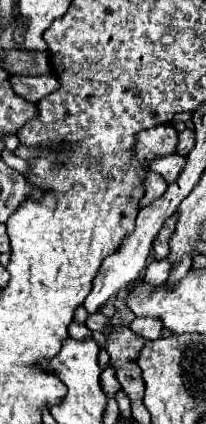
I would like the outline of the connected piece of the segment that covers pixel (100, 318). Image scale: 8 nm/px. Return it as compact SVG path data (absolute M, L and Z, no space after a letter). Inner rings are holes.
M97 312L95 316L89 316L87 318L87 328L89 330L105 330L105 328L109 328L109 324L111 324L111 318L107 318L105 314L101 314L101 312Z

